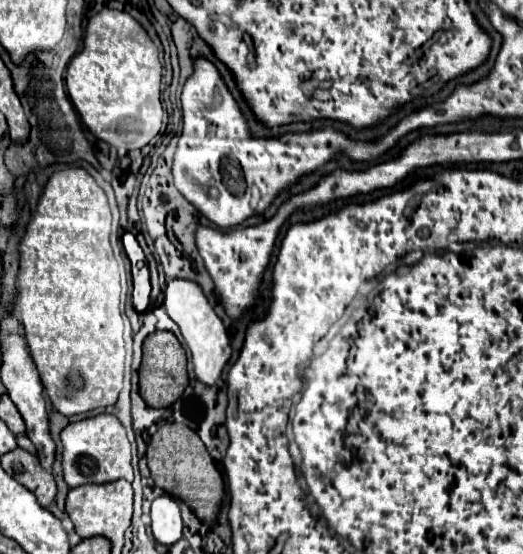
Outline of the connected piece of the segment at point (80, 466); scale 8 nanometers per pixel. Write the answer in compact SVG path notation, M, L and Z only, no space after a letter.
M101 413L83 421L75 421L61 431L61 465L63 477L69 487L79 487L85 483L107 483L115 479L133 479L131 467L131 443L125 435L125 427L115 415Z

